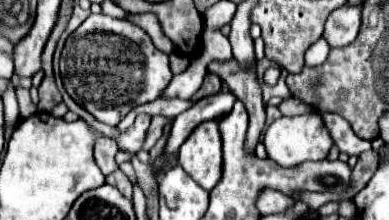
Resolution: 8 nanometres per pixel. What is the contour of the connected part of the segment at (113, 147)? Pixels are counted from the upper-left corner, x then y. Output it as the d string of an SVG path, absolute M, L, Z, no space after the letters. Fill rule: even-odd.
M93 130L97 136L97 142L95 142L95 160L97 160L97 166L101 168L103 174L111 174L113 170L117 170L117 164L115 164L115 154L119 150L117 142L97 130Z

